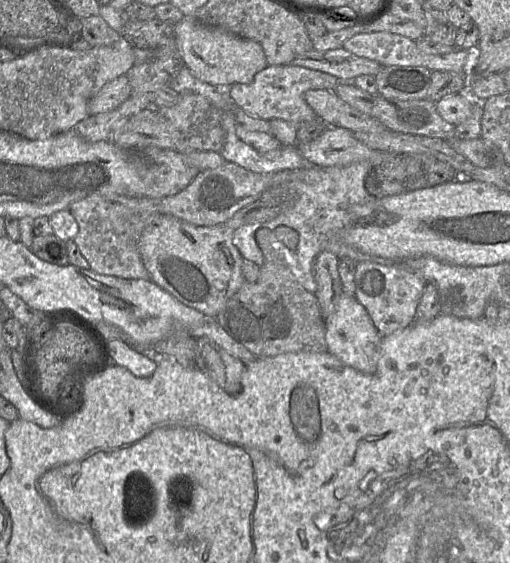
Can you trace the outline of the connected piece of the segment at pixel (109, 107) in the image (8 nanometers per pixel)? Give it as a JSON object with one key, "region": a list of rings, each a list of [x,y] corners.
{"region":[[[126,74],[106,83],[91,99],[88,106],[89,115],[112,111],[130,97],[131,91]]]}

